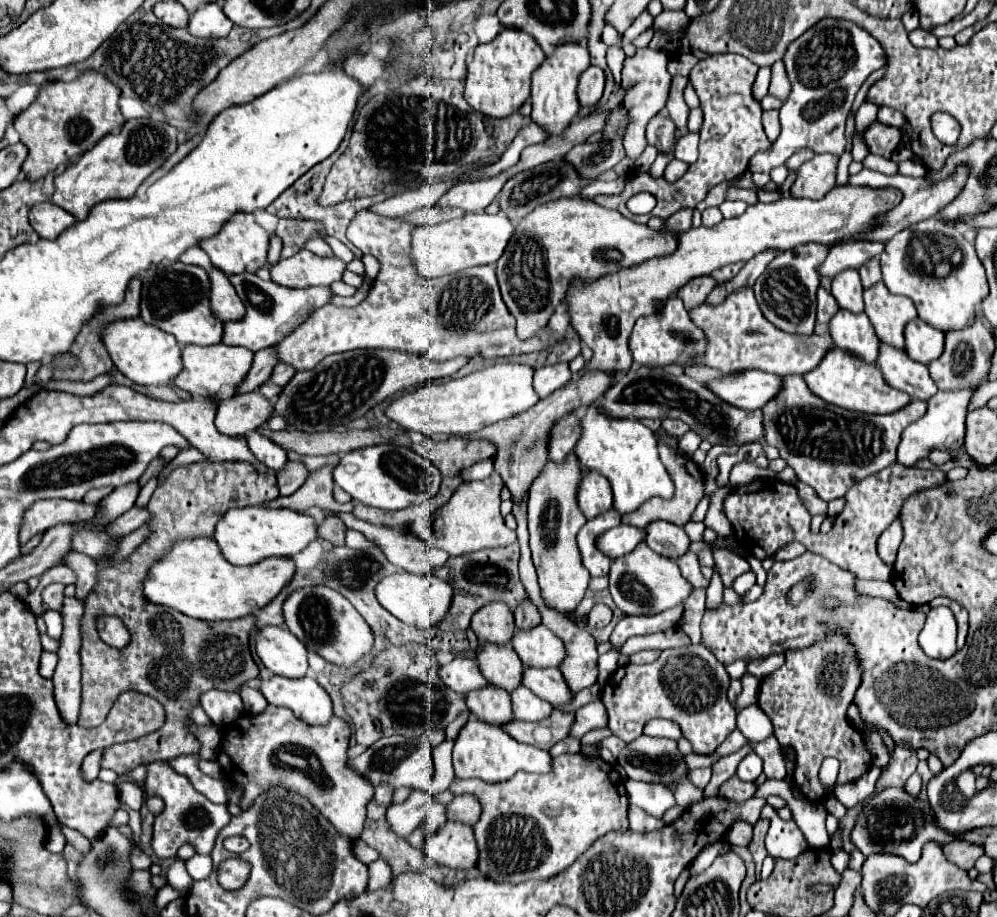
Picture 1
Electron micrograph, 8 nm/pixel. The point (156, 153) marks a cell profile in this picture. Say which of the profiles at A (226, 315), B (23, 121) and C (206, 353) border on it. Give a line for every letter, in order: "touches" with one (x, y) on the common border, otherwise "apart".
A: apart
B: touches (91, 147)
C: apart

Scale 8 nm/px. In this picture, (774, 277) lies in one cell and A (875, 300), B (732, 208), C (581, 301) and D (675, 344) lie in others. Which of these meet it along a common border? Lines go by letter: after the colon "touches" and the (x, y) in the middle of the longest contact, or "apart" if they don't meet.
A: apart
B: apart
C: touches (807, 243)
D: apart

